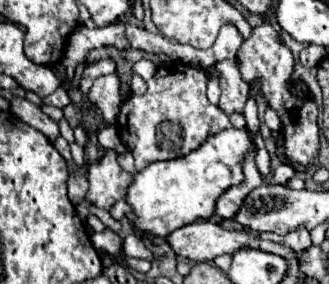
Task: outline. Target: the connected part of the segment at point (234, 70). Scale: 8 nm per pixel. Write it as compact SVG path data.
M224 60L222 64L216 64L218 72L220 72L220 88L222 88L222 96L220 96L220 108L230 114L230 112L242 112L244 104L246 104L246 96L248 96L248 86L246 82L240 78L238 72L238 64L236 60Z

